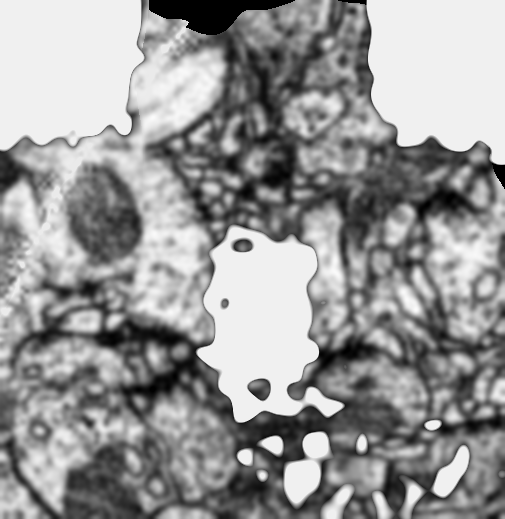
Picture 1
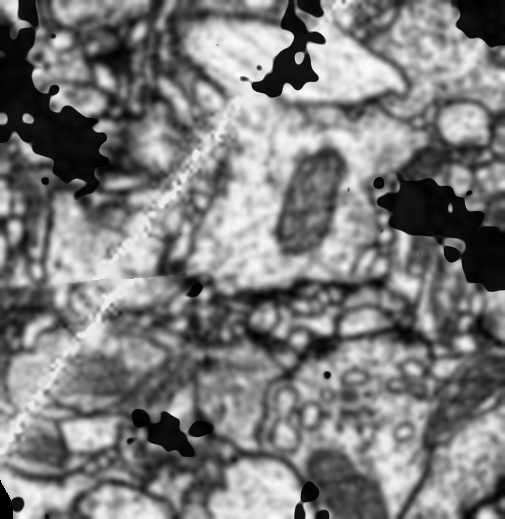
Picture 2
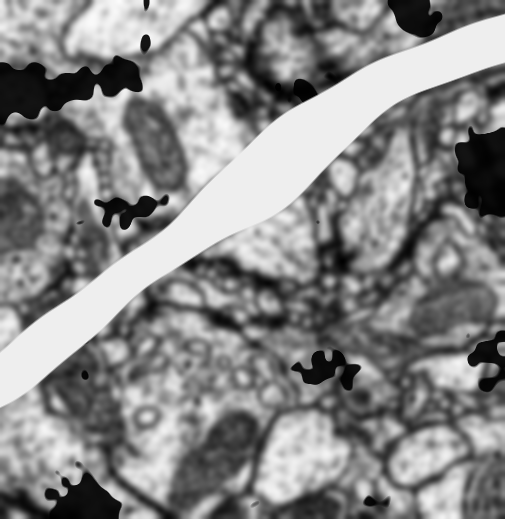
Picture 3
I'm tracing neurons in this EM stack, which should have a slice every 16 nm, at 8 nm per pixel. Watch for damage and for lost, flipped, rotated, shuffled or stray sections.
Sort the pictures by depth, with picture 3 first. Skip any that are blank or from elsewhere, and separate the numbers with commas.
3, 2, 1

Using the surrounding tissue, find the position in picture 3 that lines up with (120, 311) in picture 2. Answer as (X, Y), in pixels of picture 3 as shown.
(400, 256)

